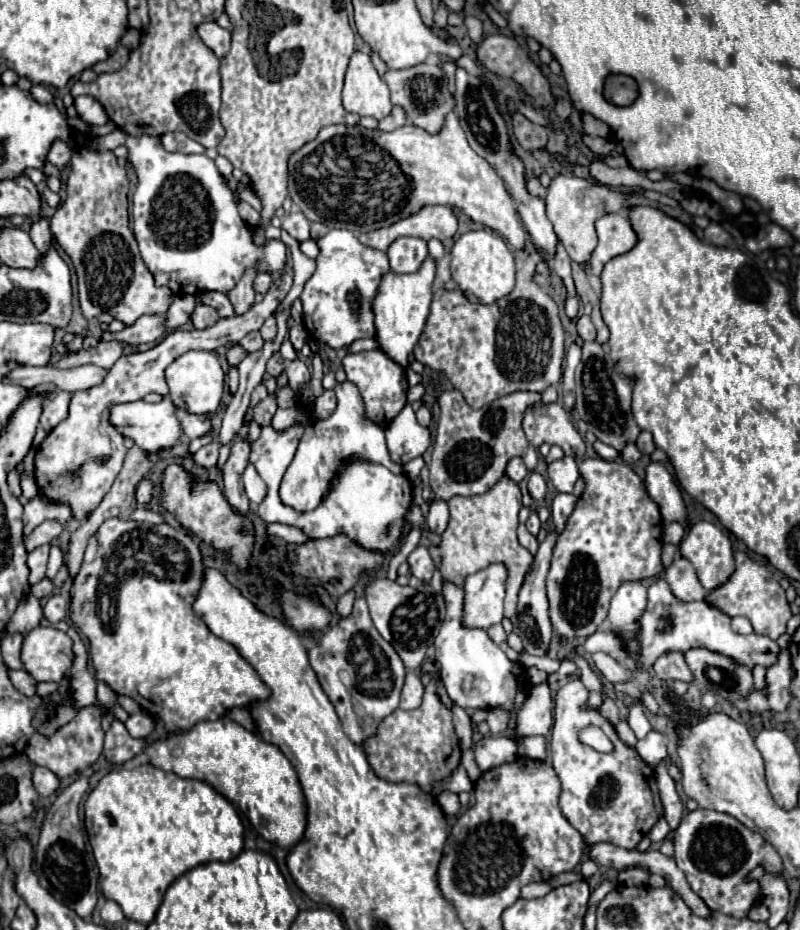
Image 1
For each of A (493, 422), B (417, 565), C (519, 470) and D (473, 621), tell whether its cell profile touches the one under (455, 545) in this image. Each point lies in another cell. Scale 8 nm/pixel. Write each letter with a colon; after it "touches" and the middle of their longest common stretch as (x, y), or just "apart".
A: touches (480, 493)
B: touches (431, 556)
C: touches (511, 478)
D: touches (505, 582)

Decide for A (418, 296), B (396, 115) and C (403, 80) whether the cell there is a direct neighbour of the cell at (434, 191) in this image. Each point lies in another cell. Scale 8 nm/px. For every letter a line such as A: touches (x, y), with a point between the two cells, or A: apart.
A: apart
B: touches (392, 129)
C: touches (427, 130)

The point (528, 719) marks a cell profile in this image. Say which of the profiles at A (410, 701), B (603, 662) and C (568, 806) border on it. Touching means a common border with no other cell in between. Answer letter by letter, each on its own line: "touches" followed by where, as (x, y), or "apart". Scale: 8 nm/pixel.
A: apart
B: apart
C: touches (552, 713)

